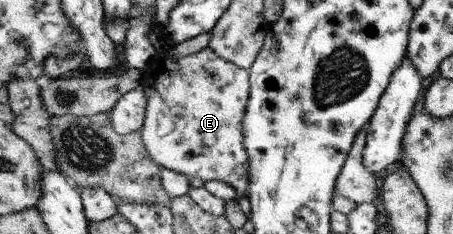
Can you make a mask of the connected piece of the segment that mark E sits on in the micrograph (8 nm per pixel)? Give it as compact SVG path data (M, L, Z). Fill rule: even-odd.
M208 46L195 54L185 57L178 56L177 59L168 60L166 56L160 56L157 52L153 59L150 61L151 68L157 68L166 64L167 67L162 69L157 74L154 74L152 70L142 71L141 87L145 92L145 96L148 98L148 103L145 107L145 121L142 127L139 129L141 137L144 139L146 149L149 152L149 156L162 168L168 168L179 174L184 174L188 179L198 177L202 181L207 182L210 180L218 180L230 184L236 191L238 191L238 197L247 197L246 187L248 187L249 179L249 155L245 150L244 136L243 136L243 119L247 110L247 103L249 98L249 72L244 68L236 65L234 62L226 61L220 57L217 53L214 53L213 49Z

